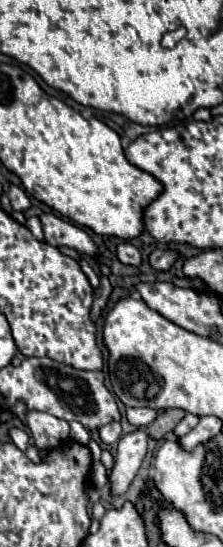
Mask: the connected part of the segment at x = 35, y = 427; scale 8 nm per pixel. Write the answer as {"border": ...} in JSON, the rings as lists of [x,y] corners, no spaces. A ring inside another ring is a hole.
{"border":[[[34,411],[34,413],[26,413],[26,421],[28,421],[28,429],[34,437],[34,443],[36,447],[40,449],[56,449],[60,447],[66,439],[68,439],[68,433],[70,433],[70,425],[50,413],[40,413],[40,411]]]}

